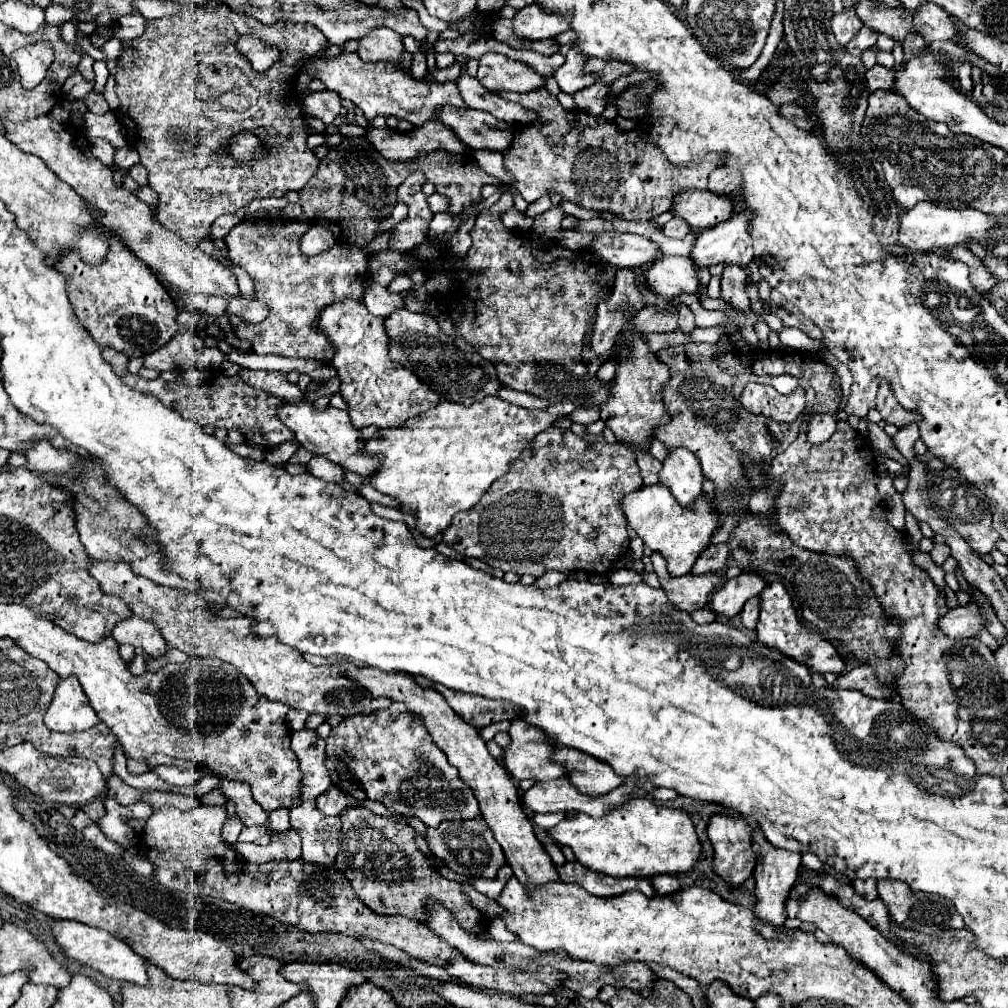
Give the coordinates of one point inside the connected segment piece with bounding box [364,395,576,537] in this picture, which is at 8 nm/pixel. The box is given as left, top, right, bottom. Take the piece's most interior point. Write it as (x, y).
(435, 465)

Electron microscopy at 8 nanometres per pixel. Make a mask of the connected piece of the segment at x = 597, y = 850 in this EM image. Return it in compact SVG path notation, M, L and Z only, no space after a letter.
M646 797L632 799L630 803L608 811L600 819L578 813L574 819L564 819L556 827L548 829L548 833L556 843L572 847L582 865L612 877L678 875L690 871L702 857L702 843L690 815L682 809L654 805Z

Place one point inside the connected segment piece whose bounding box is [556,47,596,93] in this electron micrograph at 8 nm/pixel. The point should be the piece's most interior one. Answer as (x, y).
(570, 79)

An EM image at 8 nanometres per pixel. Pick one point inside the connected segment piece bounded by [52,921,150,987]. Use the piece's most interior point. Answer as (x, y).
(94, 947)

